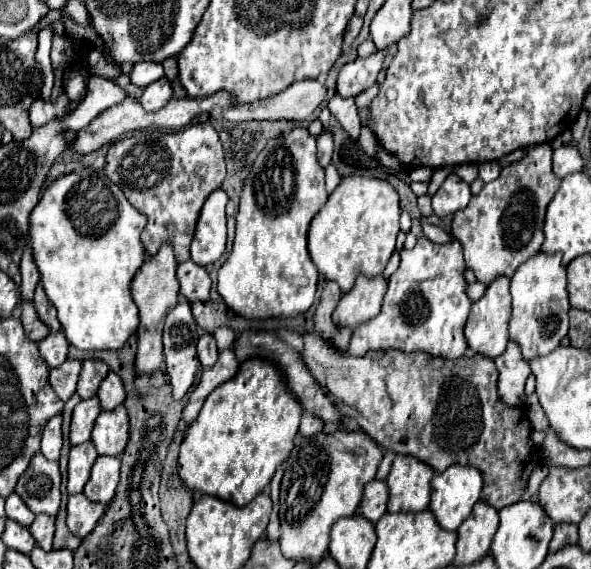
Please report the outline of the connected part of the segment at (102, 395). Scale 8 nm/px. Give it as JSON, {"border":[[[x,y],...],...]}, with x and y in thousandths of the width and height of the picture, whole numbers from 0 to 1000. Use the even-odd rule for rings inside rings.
{"border":[[[184,654],[181,664],[171,671],[171,678],[164,685],[164,696],[171,703],[171,717],[174,721],[191,721],[201,710],[208,710],[208,703],[212,703],[212,682],[208,682],[205,664],[195,654]]]}

